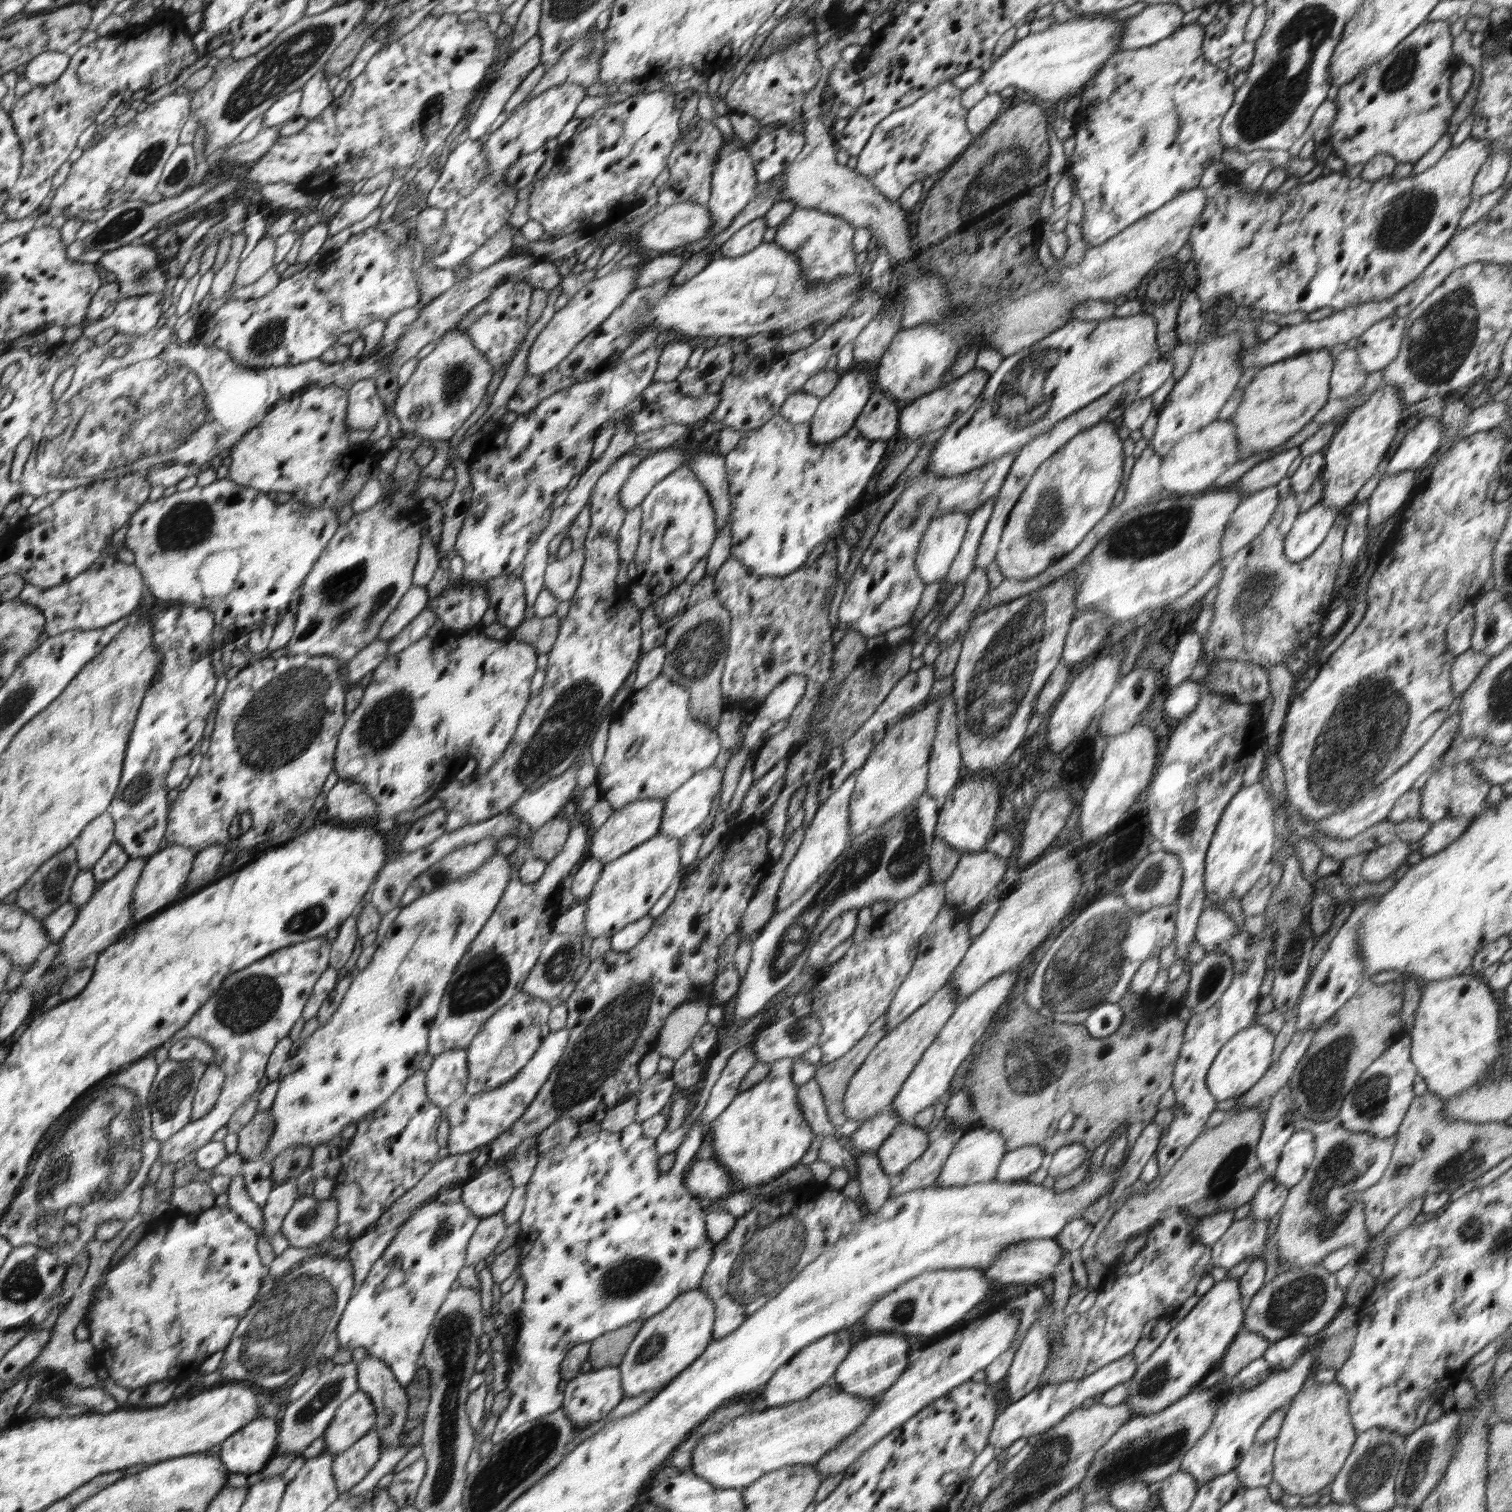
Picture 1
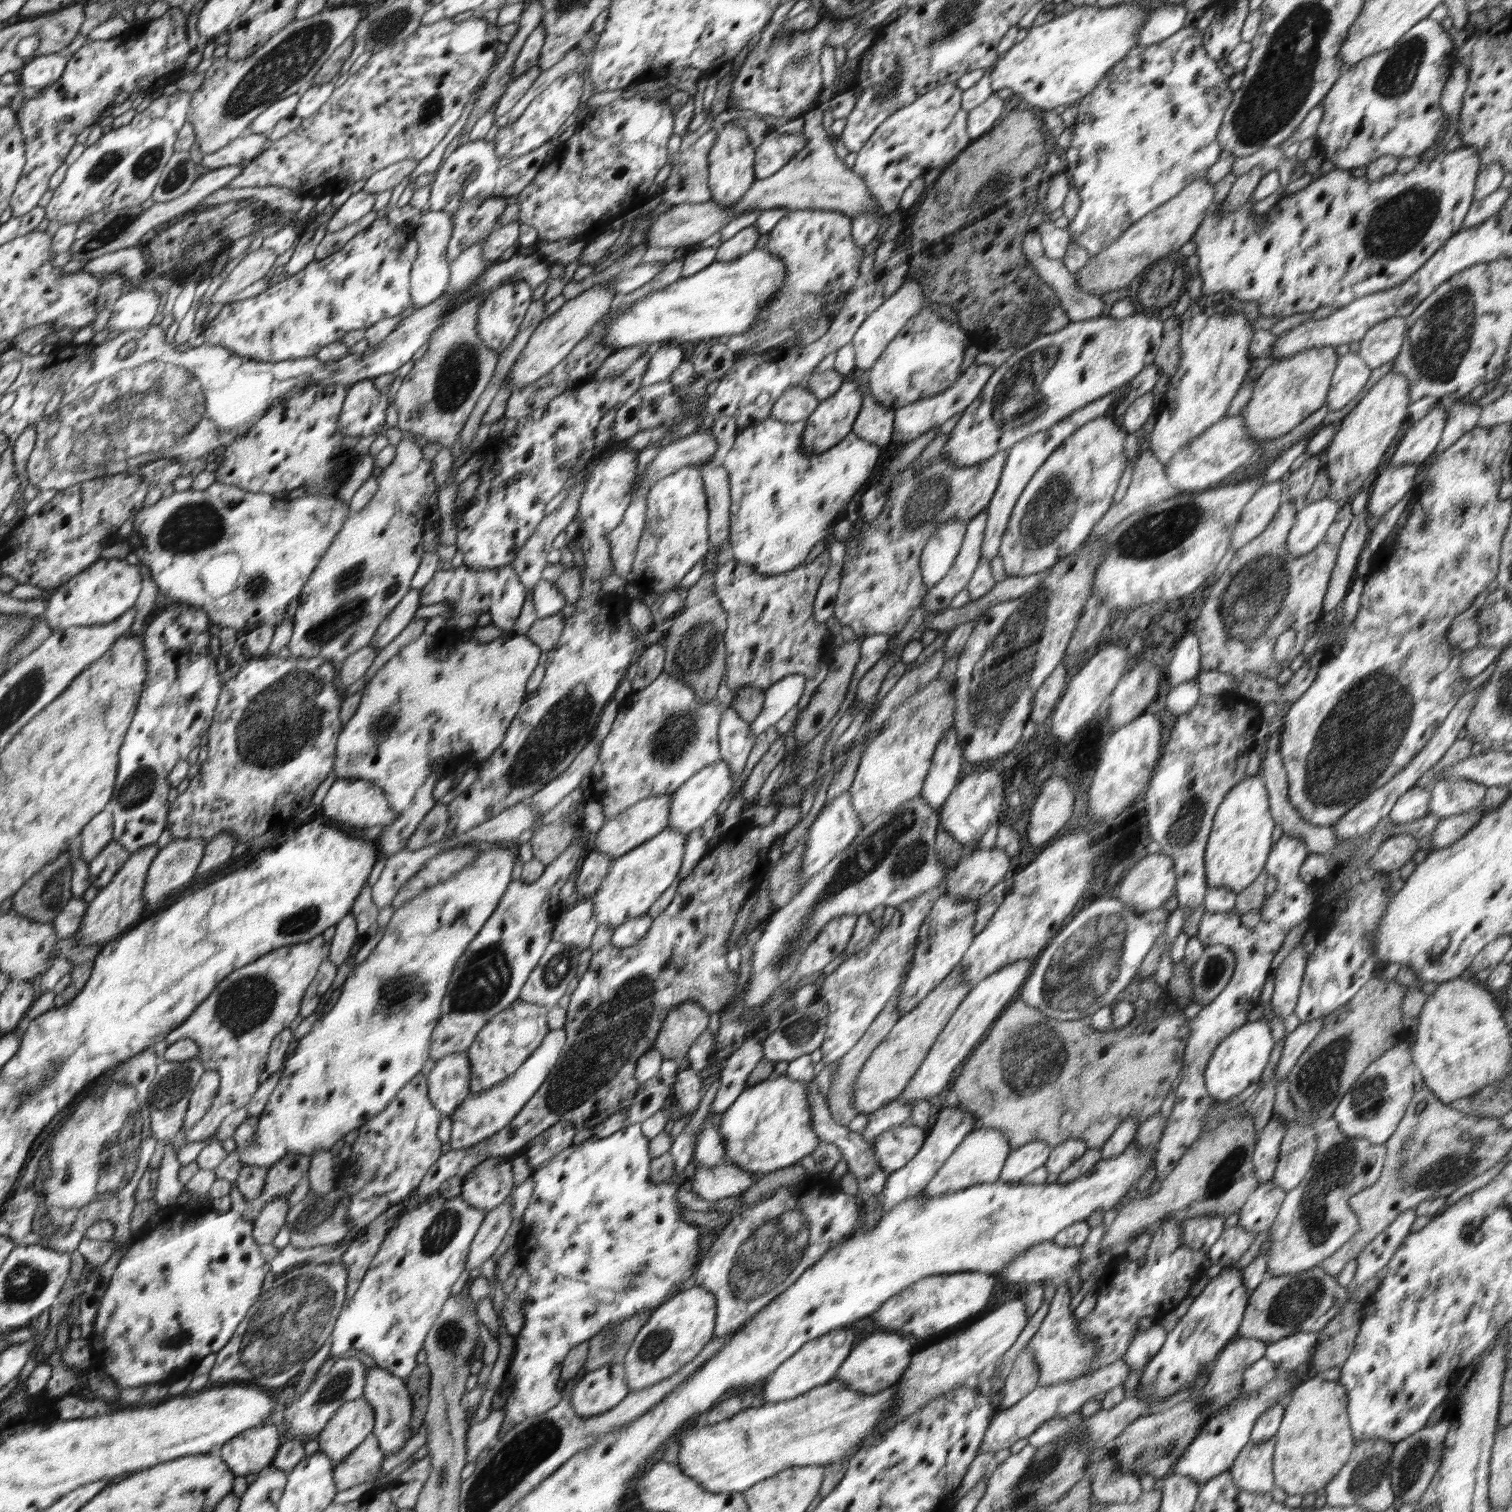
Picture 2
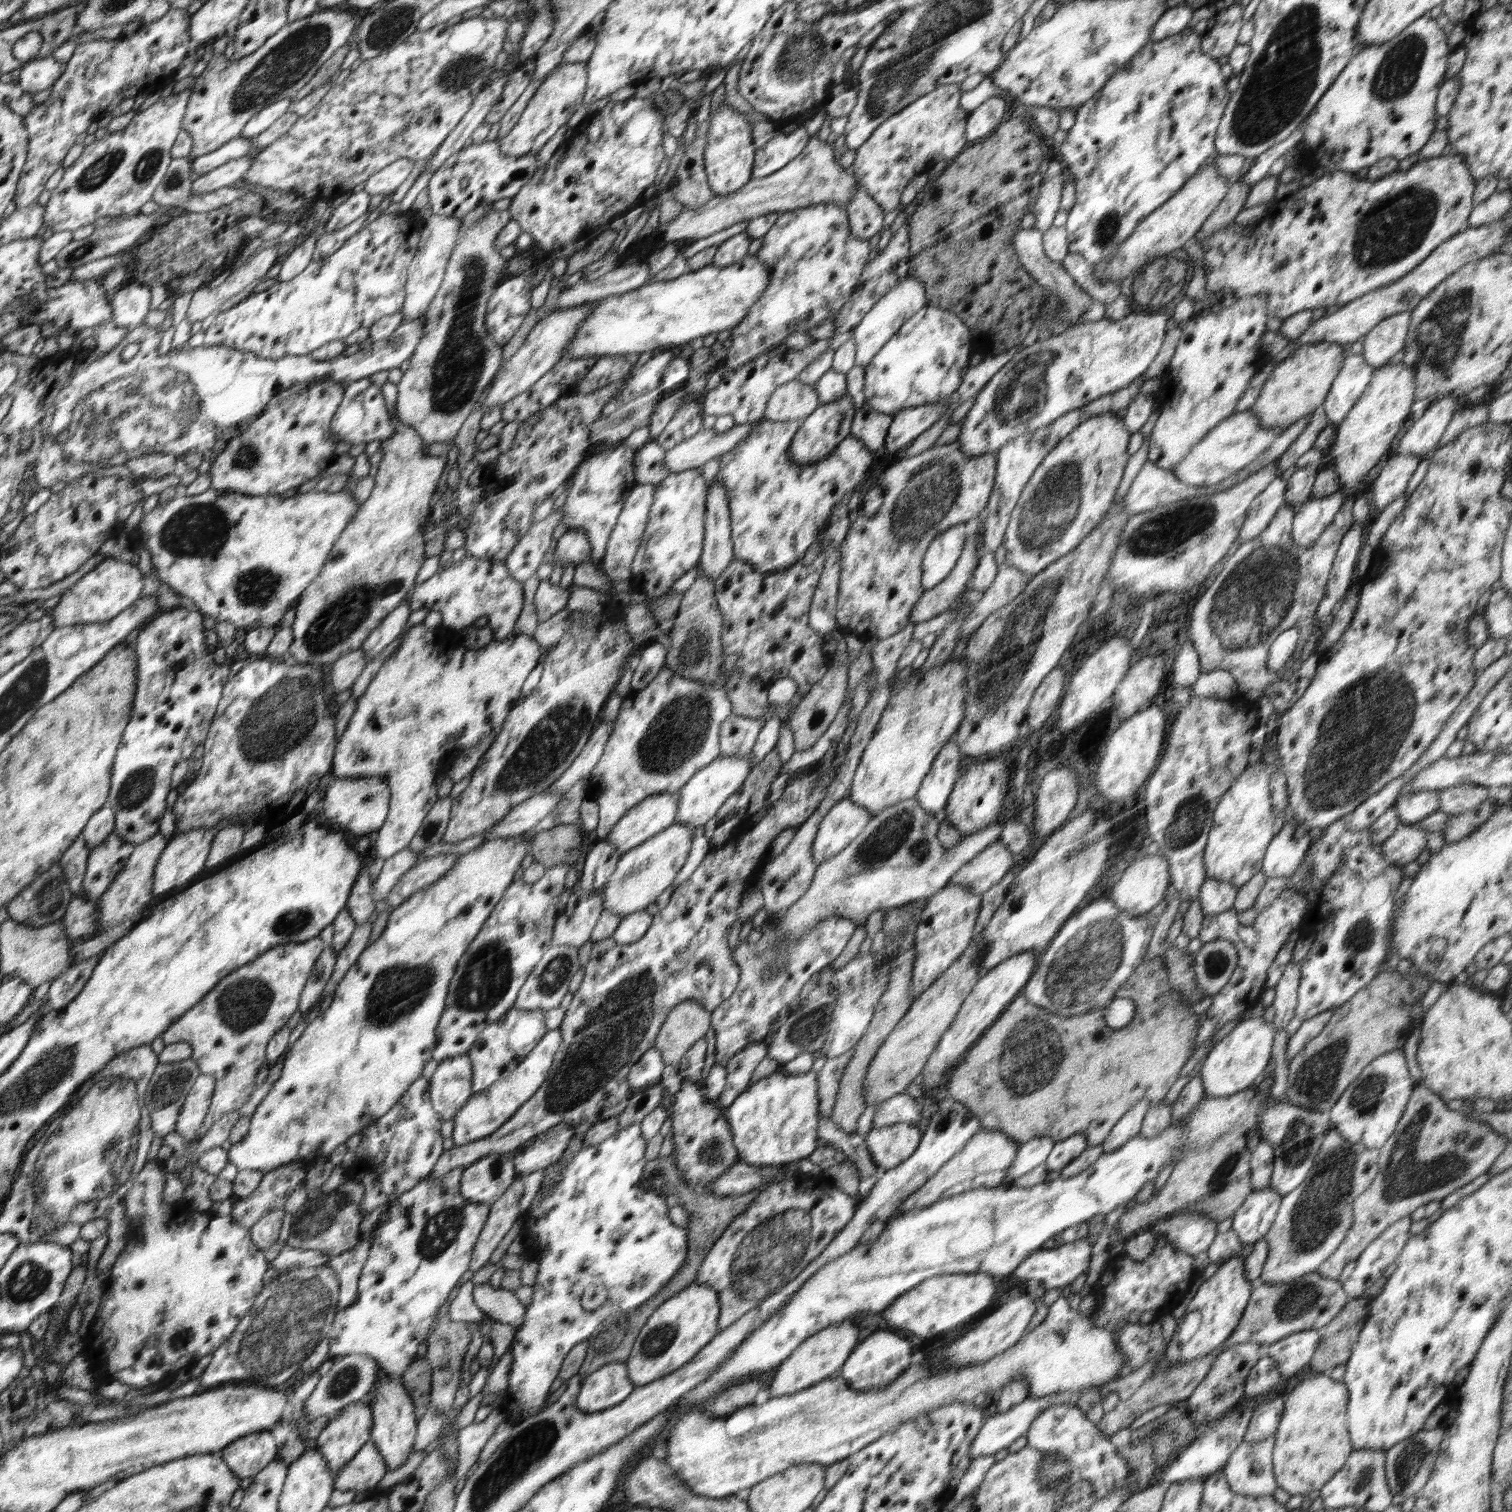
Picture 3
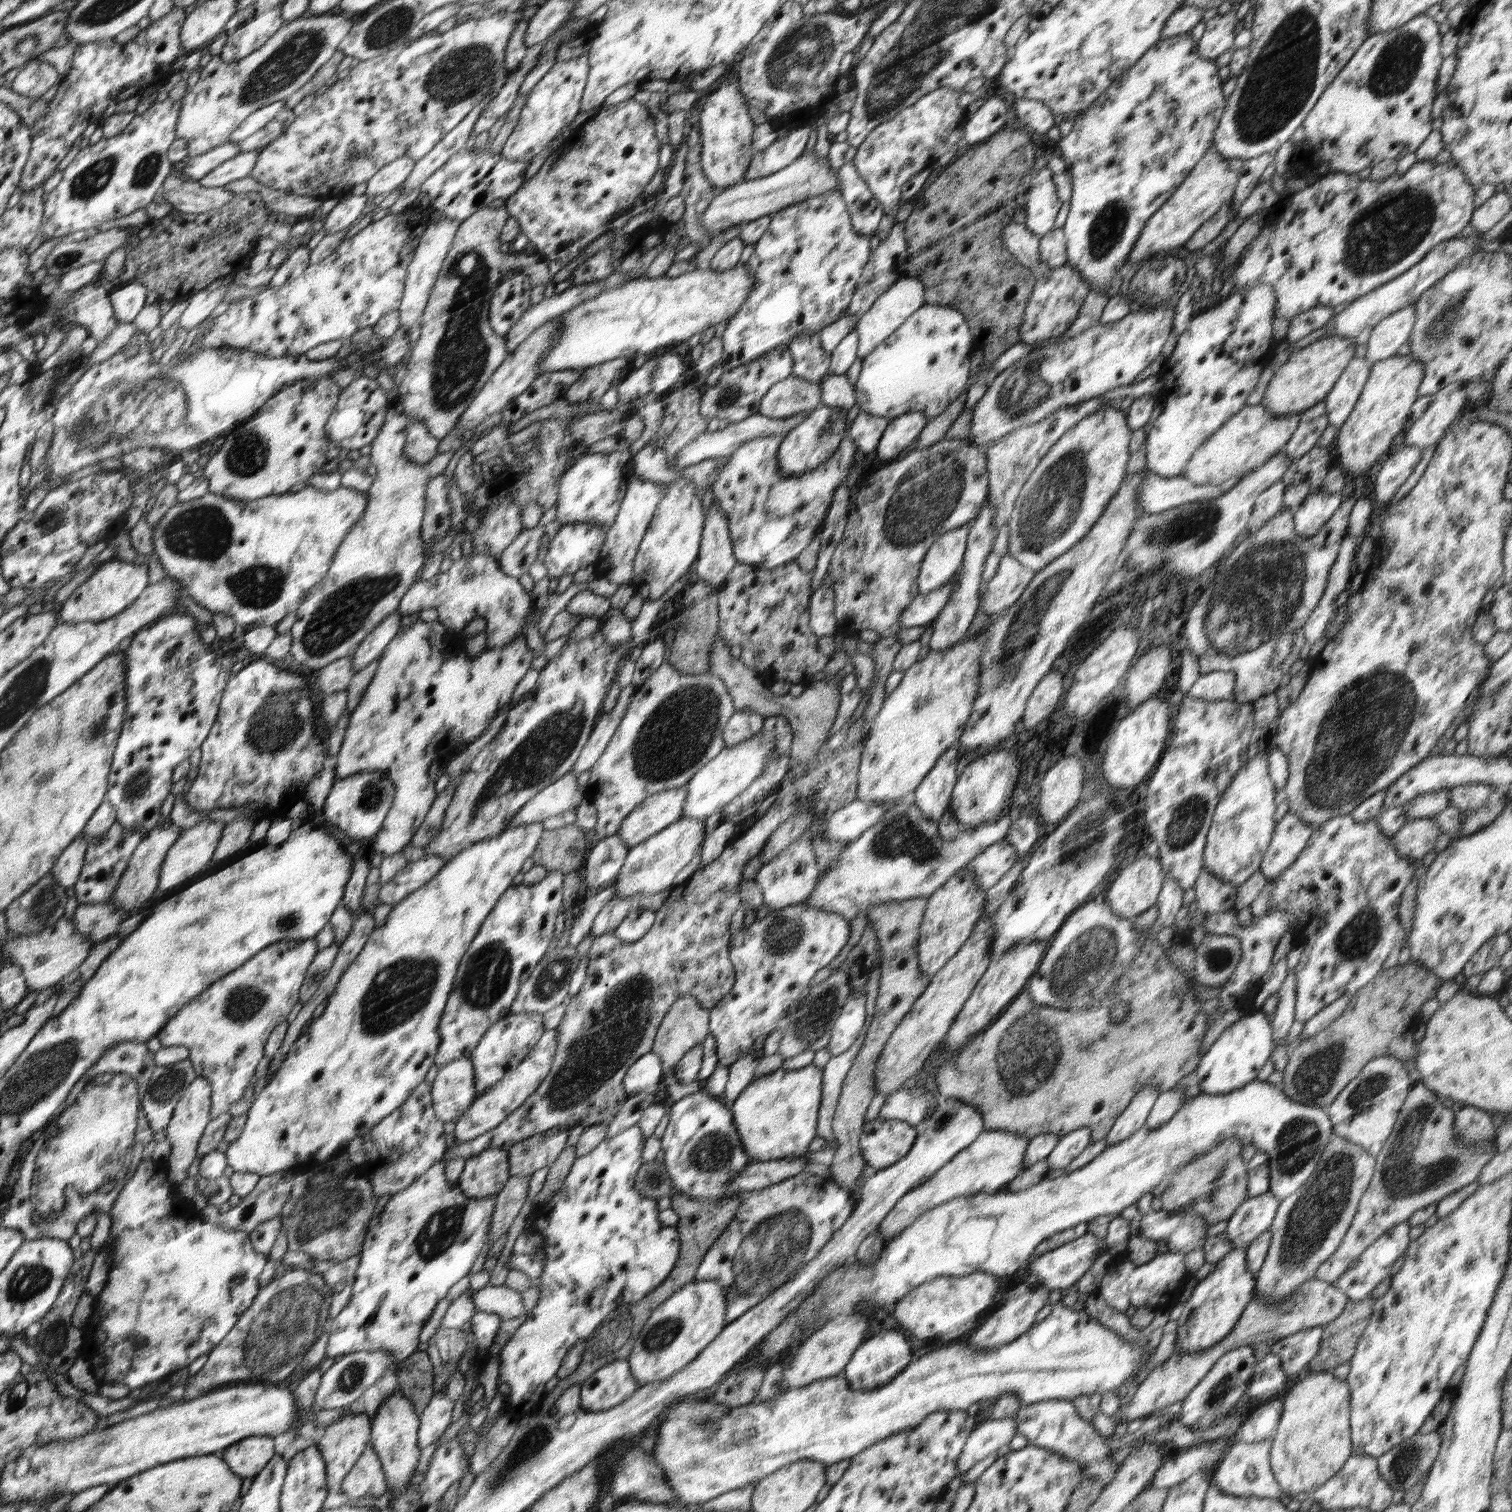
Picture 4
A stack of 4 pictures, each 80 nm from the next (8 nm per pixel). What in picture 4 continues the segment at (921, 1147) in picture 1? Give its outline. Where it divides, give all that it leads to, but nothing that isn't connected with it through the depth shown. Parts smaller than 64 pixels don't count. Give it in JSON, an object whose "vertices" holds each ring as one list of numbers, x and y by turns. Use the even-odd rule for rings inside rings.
{"vertices":[[876,1117,863,1124,859,1149,866,1164,879,1171,906,1156,916,1138,917,1132,909,1122]]}

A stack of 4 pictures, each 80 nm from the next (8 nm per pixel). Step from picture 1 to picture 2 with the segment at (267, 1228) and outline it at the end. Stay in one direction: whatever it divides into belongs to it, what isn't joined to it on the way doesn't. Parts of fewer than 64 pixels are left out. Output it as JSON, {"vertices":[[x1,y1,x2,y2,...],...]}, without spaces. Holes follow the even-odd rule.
{"vertices":[[288,1196,287,1198,275,1198,263,1207,261,1214,252,1222,253,1237,259,1245,272,1244,272,1240,286,1222,289,1214]]}

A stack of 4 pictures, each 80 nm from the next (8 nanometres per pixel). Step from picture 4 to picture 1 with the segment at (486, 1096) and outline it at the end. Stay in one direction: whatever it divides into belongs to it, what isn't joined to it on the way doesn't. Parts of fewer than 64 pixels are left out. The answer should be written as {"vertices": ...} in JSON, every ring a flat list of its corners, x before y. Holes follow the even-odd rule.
{"vertices":[[566,1027,557,1031,551,1030,536,1049,534,1056,508,1082,501,1084,494,1090,469,1095,466,1099,463,1097,463,1100,455,1100,452,1106,448,1107,448,1115,446,1116,450,1122,450,1136,447,1146,449,1154,462,1155,488,1146,498,1136,504,1135,506,1131,510,1130,525,1114,527,1106,536,1099,538,1090,547,1081,549,1074,563,1055,568,1039,569,1030]]}

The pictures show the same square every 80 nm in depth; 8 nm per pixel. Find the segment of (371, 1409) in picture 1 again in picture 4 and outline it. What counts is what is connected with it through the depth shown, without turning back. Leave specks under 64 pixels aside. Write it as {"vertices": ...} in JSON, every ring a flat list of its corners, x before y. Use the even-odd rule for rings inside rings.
{"vertices":[[352,1414,333,1422,324,1428,324,1435,316,1444,325,1464,328,1466,328,1490,338,1490,346,1475,352,1471,361,1458,368,1443,372,1442,372,1420,365,1414]]}

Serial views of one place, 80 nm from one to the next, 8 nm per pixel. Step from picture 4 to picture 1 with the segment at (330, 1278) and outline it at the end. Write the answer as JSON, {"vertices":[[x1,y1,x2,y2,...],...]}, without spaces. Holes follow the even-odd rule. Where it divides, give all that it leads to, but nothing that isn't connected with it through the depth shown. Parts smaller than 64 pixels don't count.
{"vertices":[[765,826,756,828,743,827,742,832,732,844,726,848,726,855,720,854,720,846,713,850,698,864,692,872,682,877,680,888,676,897,668,908,653,921,652,927,644,939,634,948,624,952,604,951,591,963,588,970,577,981,574,992,566,1002,567,1025,569,1032,570,1048,566,1049,566,1056,562,1055,562,1064,558,1064,558,1072,550,1077,550,1084,542,1088,542,1096,534,1099,534,1108,525,1112,520,1120,506,1131,504,1135,498,1136,488,1146,477,1148,474,1151,462,1155,448,1155,446,1158,434,1164,432,1170,421,1179,417,1186,401,1196,378,1222,372,1224,368,1231,361,1236,347,1252,347,1259,352,1261,354,1268,354,1292,364,1282,372,1265,382,1256,388,1244,399,1233,399,1228,410,1219,416,1211,419,1211,426,1202,434,1200,434,1196,445,1184,454,1183,460,1179,468,1178,476,1172,485,1162,492,1159,502,1159,508,1152,520,1146,527,1138,542,1133,555,1120,562,1118,578,1118,579,1122,586,1122,600,1116,603,1112,614,1108,625,1098,637,1096,638,1086,638,1063,642,1057,649,1053,657,1044,657,1038,673,1010,676,1010,684,1002,704,1000,710,1006,712,1002,712,984,719,974,718,955,722,943,735,933,742,919,743,912,748,907,750,900,756,894,761,880,766,878,774,866,775,859,768,855,769,830]]}

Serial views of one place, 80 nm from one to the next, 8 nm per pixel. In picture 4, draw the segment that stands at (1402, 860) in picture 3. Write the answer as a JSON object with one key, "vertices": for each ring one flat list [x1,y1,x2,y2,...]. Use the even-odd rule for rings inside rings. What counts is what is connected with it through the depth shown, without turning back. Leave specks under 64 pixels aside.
{"vertices":[[1431,817,1411,818,1392,835,1393,847,1400,858,1415,862,1434,850,1436,838,1441,831]]}

